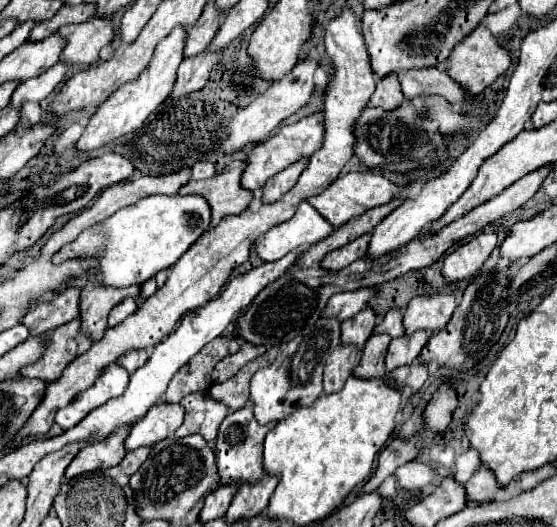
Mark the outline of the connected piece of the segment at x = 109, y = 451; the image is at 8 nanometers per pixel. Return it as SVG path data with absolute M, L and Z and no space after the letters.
M117 429L107 441L87 445L85 449L81 449L79 455L69 463L69 467L65 471L65 479L71 481L83 473L91 473L91 471L109 469L109 467L119 465L119 461L123 461L123 457L127 453L123 447L127 433L129 433L129 429Z

